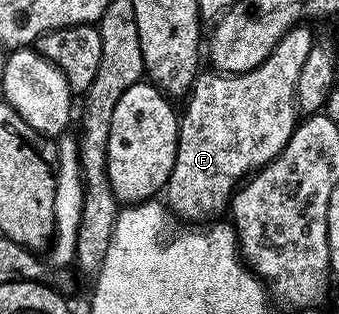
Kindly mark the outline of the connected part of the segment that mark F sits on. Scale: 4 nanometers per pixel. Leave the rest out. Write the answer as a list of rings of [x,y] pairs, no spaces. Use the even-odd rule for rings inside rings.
[[[300,25],[294,27],[289,33],[285,33],[285,37],[281,37],[281,41],[277,41],[277,45],[273,49],[273,53],[269,53],[269,57],[265,57],[265,61],[261,61],[261,65],[257,65],[253,69],[249,69],[241,73],[240,75],[225,75],[214,69],[204,70],[202,73],[196,75],[194,83],[191,84],[191,90],[189,94],[186,96],[185,102],[187,104],[184,105],[183,111],[181,107],[181,114],[179,115],[179,144],[177,145],[177,161],[173,165],[173,173],[169,177],[169,181],[167,182],[167,186],[165,188],[165,196],[167,195],[167,199],[165,198],[166,206],[169,208],[170,214],[172,216],[180,215],[183,219],[207,219],[210,220],[212,217],[210,215],[215,215],[218,211],[226,212],[228,210],[229,204],[231,202],[231,196],[235,194],[237,188],[242,184],[243,180],[248,178],[252,173],[259,170],[260,167],[265,166],[269,161],[273,161],[279,154],[281,153],[281,149],[285,149],[285,145],[289,141],[289,137],[295,132],[295,125],[297,122],[297,108],[295,106],[295,90],[297,89],[297,76],[301,74],[301,69],[305,65],[305,57],[309,57],[309,49],[311,48],[311,44],[313,42],[313,34],[311,35],[311,31],[307,28],[307,25]]]

